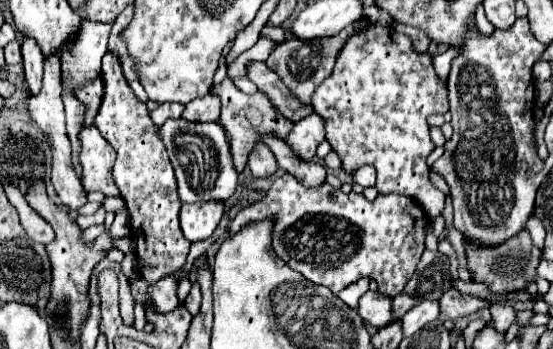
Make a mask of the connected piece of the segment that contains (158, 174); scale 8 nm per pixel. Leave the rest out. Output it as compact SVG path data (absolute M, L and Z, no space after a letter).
M106 52L102 58L102 78L104 100L96 114L96 128L118 154L112 170L114 182L128 206L132 218L130 228L138 234L138 270L142 278L152 284L166 274L174 274L186 262L190 242L186 242L178 222L182 202L178 200L174 170L170 166L166 146L162 146L162 138L158 138L158 126L152 122L146 104L140 102L128 86L122 64L114 52Z

